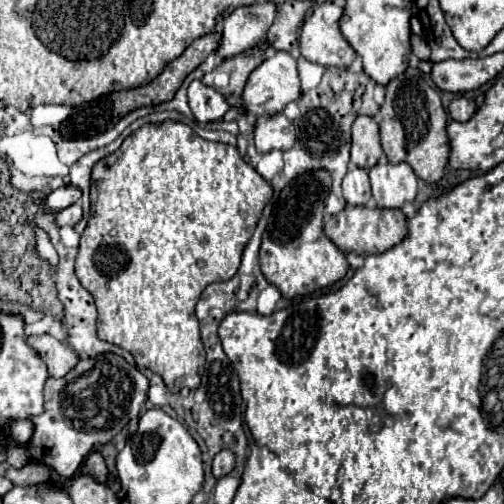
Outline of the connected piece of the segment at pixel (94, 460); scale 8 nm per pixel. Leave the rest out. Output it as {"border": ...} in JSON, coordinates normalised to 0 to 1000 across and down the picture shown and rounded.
{"border":[[[183,897],[183,901],[167,913],[163,940],[179,940],[183,948],[190,948],[190,956],[210,960],[210,952],[214,952],[214,929],[210,929],[210,917],[206,917],[206,909],[202,909],[198,897]]]}

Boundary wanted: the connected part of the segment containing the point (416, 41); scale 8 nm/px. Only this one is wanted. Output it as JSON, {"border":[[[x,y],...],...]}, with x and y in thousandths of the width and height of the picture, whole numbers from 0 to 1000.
{"border":[[[817,67],[817,71],[813,71],[813,87],[817,87],[817,103],[825,107],[825,115],[833,115],[833,119],[849,119],[849,111],[853,111],[853,95],[849,95],[849,87],[845,87],[833,71]]]}

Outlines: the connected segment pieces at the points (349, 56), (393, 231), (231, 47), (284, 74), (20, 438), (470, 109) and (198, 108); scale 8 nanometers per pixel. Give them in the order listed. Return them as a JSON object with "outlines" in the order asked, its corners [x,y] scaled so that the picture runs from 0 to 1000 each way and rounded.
{"outlines":[[[[643,4],[627,12],[623,28],[607,40],[607,48],[595,56],[595,103],[607,119],[635,127],[635,131],[667,131],[667,135],[690,135],[706,103],[687,83],[671,56],[671,40],[679,32],[679,16]]],[[[687,409],[675,425],[659,429],[647,444],[643,444],[643,460],[647,468],[683,500],[702,500],[702,504],[758,504],[766,496],[774,496],[778,488],[794,484],[806,464],[806,433],[798,425],[798,417],[758,417],[758,413],[726,413],[726,409]]],[[[540,4],[476,12],[456,32],[444,36],[437,56],[437,87],[429,107],[437,119],[464,115],[528,75],[532,56],[548,32],[548,12]]],[[[548,103],[492,151],[488,171],[476,187],[476,206],[488,222],[516,234],[560,222],[571,202],[587,202],[591,194],[595,194],[595,155],[587,143],[587,119],[571,103]]],[[[16,833],[16,857],[20,865],[36,877],[36,881],[52,881],[60,873],[60,861],[63,861],[63,845],[60,837],[40,837],[40,833]]],[[[909,190],[897,198],[893,214],[889,214],[893,230],[905,238],[905,242],[929,242],[940,222],[944,222],[944,202],[937,194],[921,194],[921,190]]],[[[385,159],[373,171],[373,206],[393,242],[433,238],[456,218],[448,190],[417,171],[405,171],[397,159]]]]}

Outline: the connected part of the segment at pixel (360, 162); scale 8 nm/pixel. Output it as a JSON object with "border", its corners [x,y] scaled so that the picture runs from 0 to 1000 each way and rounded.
{"border":[[[710,230],[698,250],[698,325],[734,337],[758,310],[750,246],[734,230]]]}

